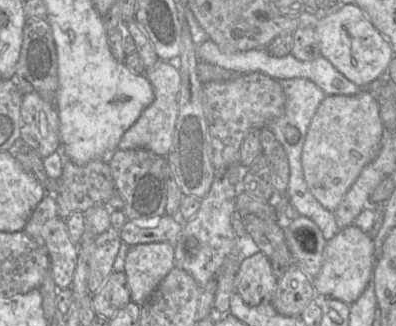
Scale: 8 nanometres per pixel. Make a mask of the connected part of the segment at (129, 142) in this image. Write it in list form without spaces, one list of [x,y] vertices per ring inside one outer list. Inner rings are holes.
[[[158,60],[151,69],[145,71],[145,76],[153,87],[154,100],[144,109],[137,121],[122,135],[117,149],[142,148],[166,157],[172,147],[175,122],[178,114],[180,72],[177,67],[169,62]]]

